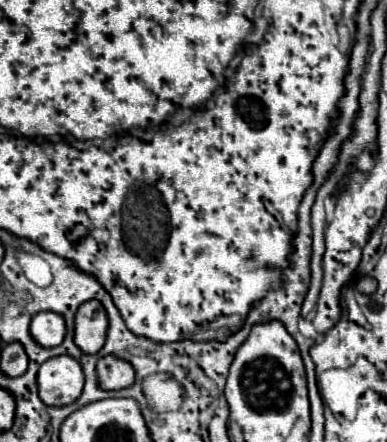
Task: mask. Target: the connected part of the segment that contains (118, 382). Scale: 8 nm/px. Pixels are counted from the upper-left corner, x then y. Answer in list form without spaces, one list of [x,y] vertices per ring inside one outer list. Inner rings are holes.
[[[105,356],[97,362],[97,380],[101,390],[121,390],[135,382],[135,370],[125,360]]]

